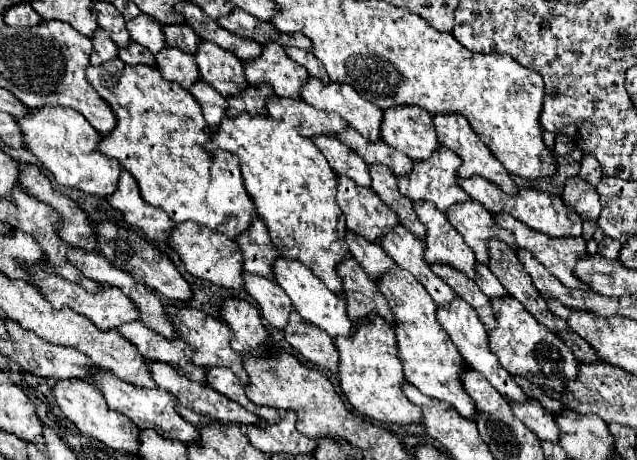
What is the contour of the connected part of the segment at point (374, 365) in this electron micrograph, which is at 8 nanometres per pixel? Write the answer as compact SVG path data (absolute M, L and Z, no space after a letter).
M369 315L367 321L355 327L355 333L347 337L333 339L335 349L339 353L339 387L347 397L349 405L375 421L381 423L421 423L421 409L409 403L401 391L401 383L405 381L401 361L397 361L397 339L393 335L391 325L379 315Z

